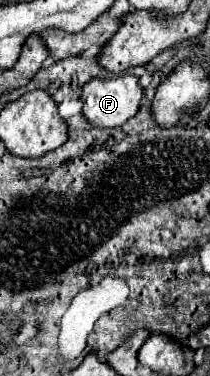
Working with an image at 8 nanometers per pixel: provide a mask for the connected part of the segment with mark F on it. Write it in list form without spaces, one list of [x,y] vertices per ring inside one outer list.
[[[135,75],[115,79],[93,79],[83,87],[83,115],[93,127],[121,127],[141,105],[143,89]]]

